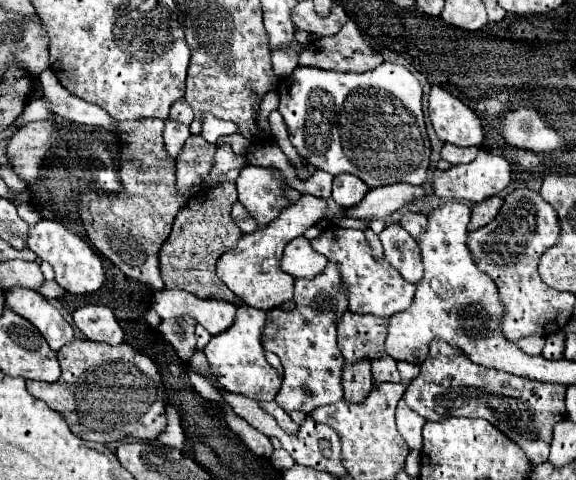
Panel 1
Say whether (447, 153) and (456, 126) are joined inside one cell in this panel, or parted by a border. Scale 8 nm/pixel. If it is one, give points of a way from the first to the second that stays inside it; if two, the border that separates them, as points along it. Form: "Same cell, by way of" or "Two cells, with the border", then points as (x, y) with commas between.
Two cells, with the border (444, 144), (452, 143), (453, 145), (458, 145), (459, 147), (475, 146), (480, 148)

